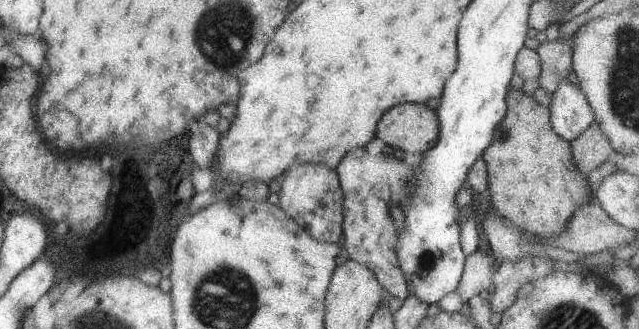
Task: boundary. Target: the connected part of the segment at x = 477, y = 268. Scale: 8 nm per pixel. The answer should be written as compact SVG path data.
M477 249L465 257L463 275L455 291L463 301L468 301L472 296L478 295L482 290L492 290L492 277L498 262L493 253L485 253Z

